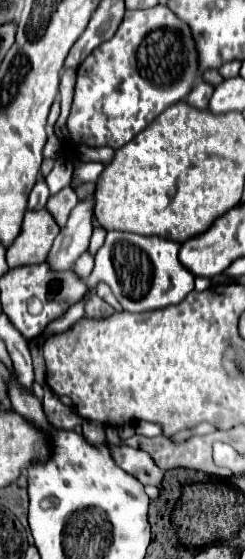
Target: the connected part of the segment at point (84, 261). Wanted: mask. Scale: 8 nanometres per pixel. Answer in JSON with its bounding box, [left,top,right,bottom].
[73,253,93,279]

